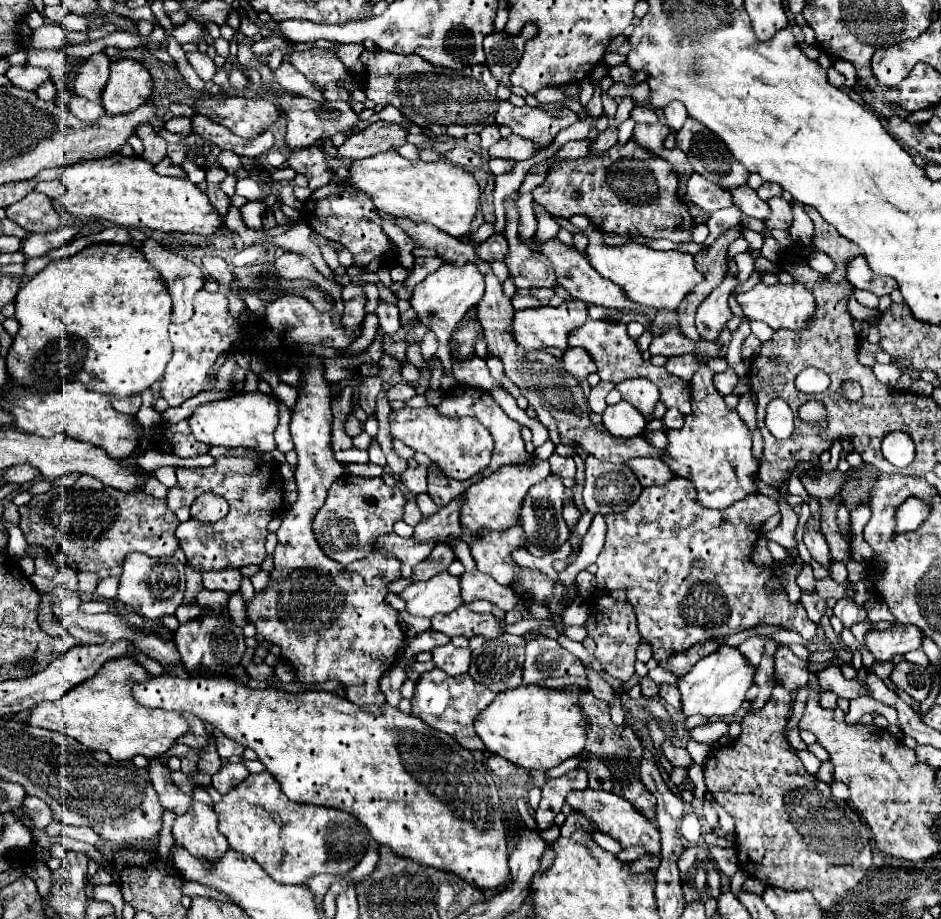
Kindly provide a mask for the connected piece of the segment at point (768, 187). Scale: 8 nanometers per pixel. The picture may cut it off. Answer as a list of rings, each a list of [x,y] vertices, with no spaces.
[[[762,184],[758,190],[758,196],[764,200],[764,202],[768,202],[770,198],[774,198],[774,196],[782,196],[782,190],[780,190],[780,186],[776,186],[776,184]]]

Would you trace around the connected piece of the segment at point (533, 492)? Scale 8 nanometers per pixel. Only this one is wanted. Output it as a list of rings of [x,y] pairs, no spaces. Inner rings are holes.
[[[550,474],[546,480],[534,484],[522,506],[520,506],[520,512],[518,512],[518,524],[522,526],[524,534],[526,534],[526,548],[530,554],[534,556],[546,556],[546,554],[552,554],[558,550],[558,546],[566,544],[568,542],[568,524],[564,522],[562,518],[562,498],[564,498],[564,484],[560,480],[560,476],[556,474]]]

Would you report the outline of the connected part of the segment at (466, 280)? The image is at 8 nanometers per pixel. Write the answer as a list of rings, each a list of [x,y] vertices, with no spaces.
[[[442,264],[436,272],[432,272],[430,276],[426,276],[420,284],[416,284],[414,294],[412,294],[412,308],[416,310],[418,318],[430,328],[434,330],[434,334],[438,336],[438,358],[442,362],[444,374],[450,378],[452,376],[452,358],[448,352],[448,340],[452,338],[452,330],[458,326],[458,322],[464,318],[464,314],[476,306],[480,302],[480,298],[484,296],[484,274],[476,268],[476,264],[466,264],[462,268],[454,266],[454,264]]]

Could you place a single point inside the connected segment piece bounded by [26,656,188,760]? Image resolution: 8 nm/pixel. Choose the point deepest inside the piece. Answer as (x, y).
(102, 714)

